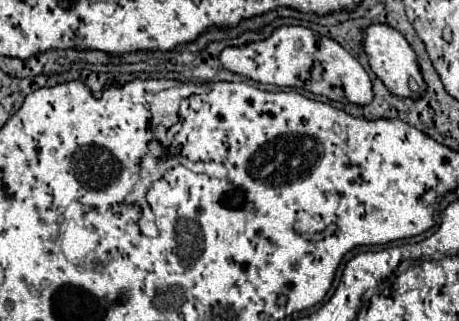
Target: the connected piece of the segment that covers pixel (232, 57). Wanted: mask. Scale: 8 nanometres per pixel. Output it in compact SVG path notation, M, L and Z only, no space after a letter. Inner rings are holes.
M281 26L267 40L247 44L243 48L225 48L219 60L227 70L243 74L261 84L273 84L281 88L301 86L317 96L325 96L341 104L367 106L373 102L373 86L365 68L331 38L321 38L321 44L317 44L315 34L303 26ZM315 66L323 68L319 78L313 76Z

